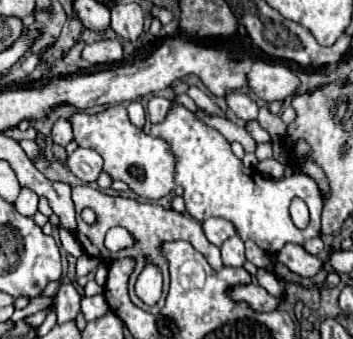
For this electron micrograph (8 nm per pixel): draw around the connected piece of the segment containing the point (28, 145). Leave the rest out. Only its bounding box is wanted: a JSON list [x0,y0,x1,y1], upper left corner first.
[20,139,44,159]

